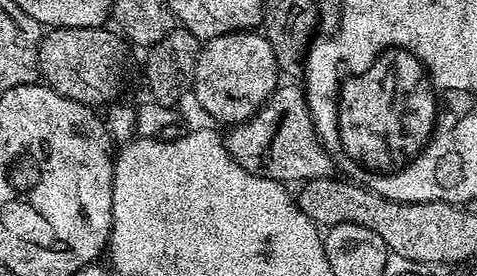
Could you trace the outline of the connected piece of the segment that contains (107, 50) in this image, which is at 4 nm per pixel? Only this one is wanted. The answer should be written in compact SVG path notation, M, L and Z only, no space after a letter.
M106 25L49 28L38 46L38 73L41 82L60 93L60 97L68 97L87 107L98 109L109 104L122 83L128 43L117 30L109 31L108 28Z

